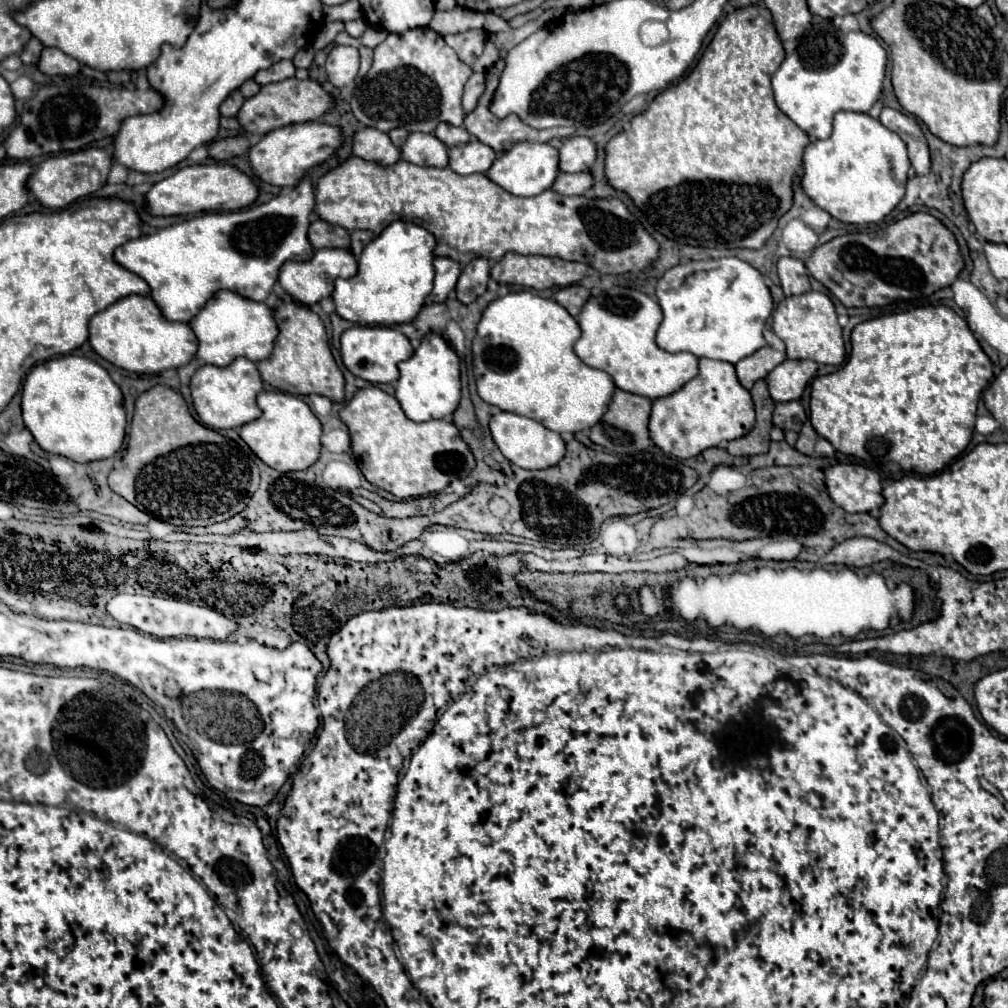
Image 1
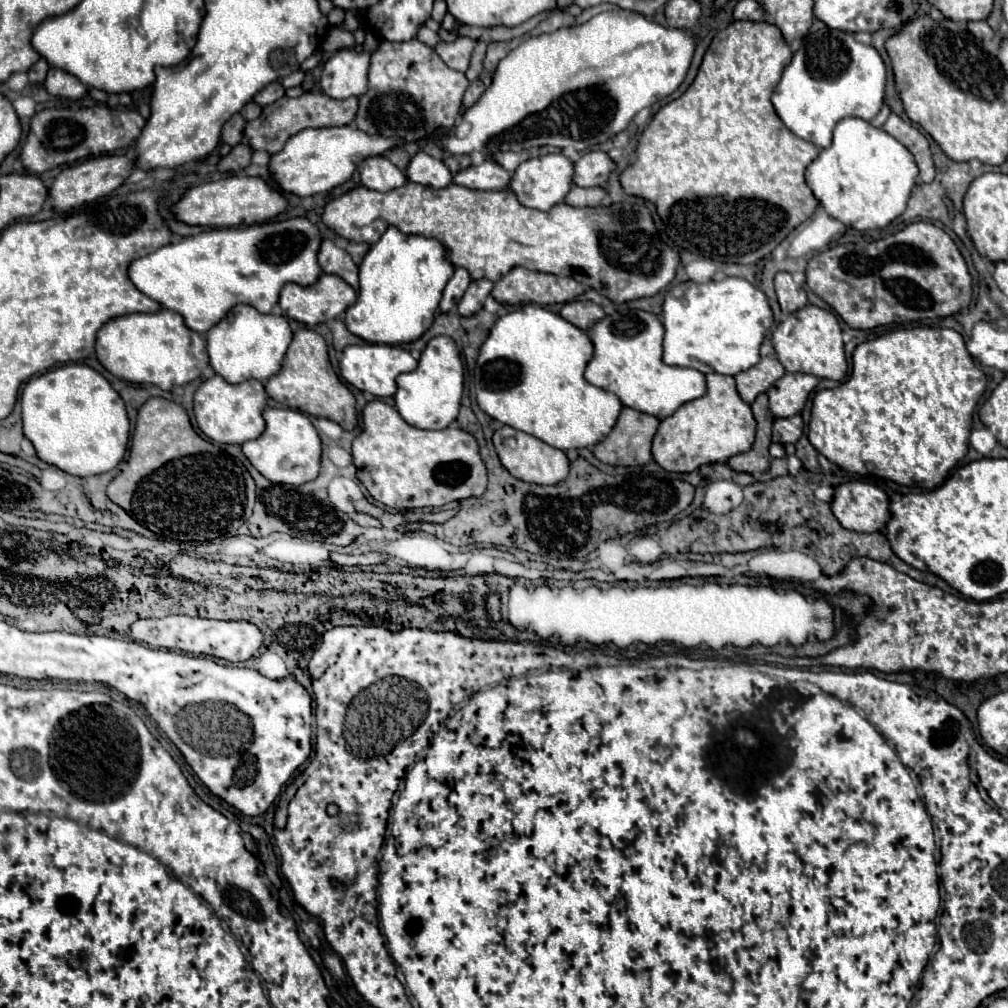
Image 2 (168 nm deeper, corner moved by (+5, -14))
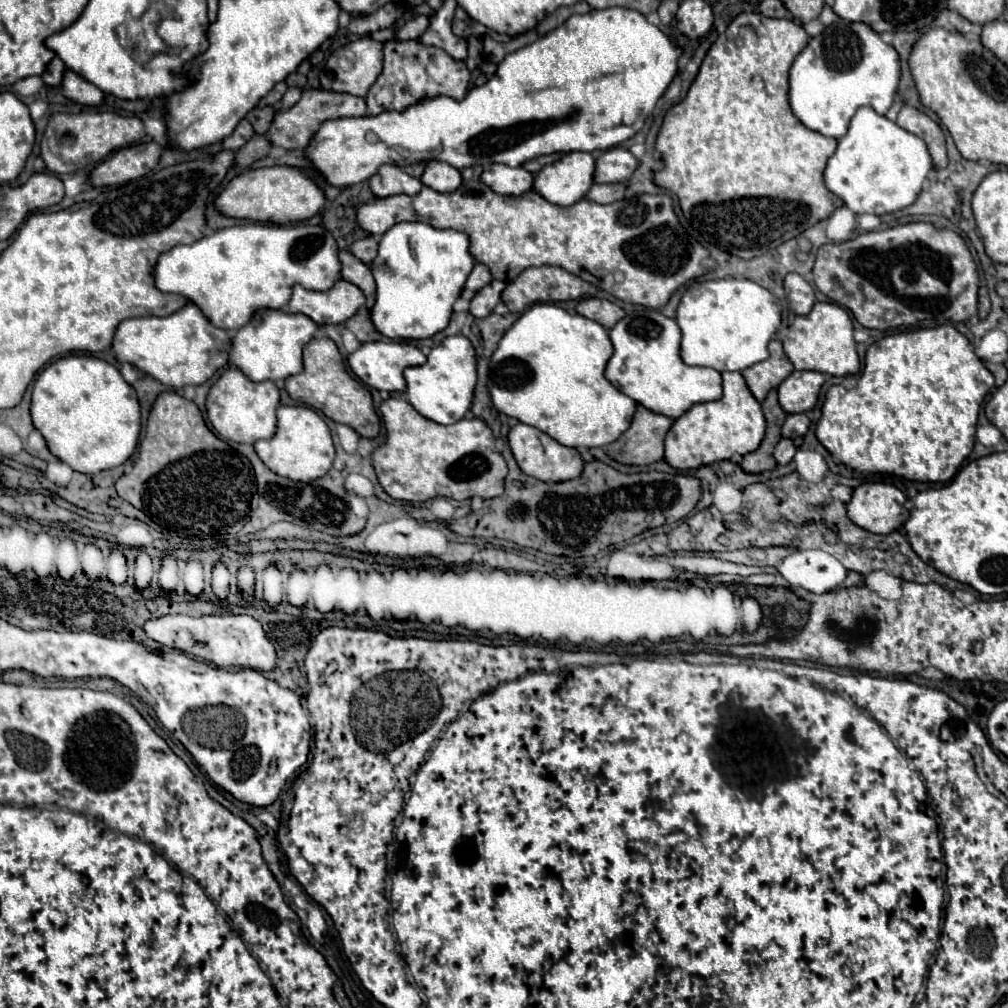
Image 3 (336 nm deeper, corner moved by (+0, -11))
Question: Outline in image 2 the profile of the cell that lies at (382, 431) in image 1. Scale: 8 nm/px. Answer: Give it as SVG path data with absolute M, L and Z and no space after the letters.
M372 400L366 404L362 412L364 432L352 442L354 464L358 468L358 480L368 488L372 498L378 502L396 508L396 510L412 510L412 508L438 508L450 502L458 502L470 496L482 496L488 484L486 466L478 452L478 442L472 434L462 428L444 428L444 430L420 430L410 426L394 406Z

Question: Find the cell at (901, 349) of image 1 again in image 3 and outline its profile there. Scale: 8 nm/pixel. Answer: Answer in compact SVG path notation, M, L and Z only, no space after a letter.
M941 325L933 329L915 329L905 333L887 335L881 343L875 343L865 353L865 367L855 383L855 387L831 387L825 395L825 403L821 409L821 419L817 423L817 439L819 443L841 463L847 467L859 471L859 473L893 473L897 477L905 477L909 481L931 481L931 483L945 483L955 477L961 463L967 459L967 455L973 451L975 445L975 429L977 429L977 415L981 409L981 403L985 395L993 389L993 375L983 365L983 361L975 355L971 343L965 335L961 335L953 325Z

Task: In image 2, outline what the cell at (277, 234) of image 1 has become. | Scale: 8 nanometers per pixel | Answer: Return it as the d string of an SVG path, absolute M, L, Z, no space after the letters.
M308 218L266 222L246 228L204 230L158 248L130 264L132 284L164 308L184 316L186 324L206 334L236 304L250 304L268 314L286 282L312 286L322 276L318 250L322 236Z

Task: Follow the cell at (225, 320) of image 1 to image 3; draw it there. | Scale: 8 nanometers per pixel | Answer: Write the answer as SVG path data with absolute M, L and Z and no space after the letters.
M261 309L251 317L247 325L235 331L231 337L229 361L239 367L251 381L277 381L297 375L303 369L301 349L315 335L319 325L307 315L283 313L279 309Z

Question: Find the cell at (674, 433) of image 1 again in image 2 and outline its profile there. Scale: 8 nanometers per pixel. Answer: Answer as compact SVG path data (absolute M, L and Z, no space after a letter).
M708 374L708 392L702 398L682 404L672 416L660 422L652 442L654 460L668 472L684 474L702 464L726 462L728 458L750 450L756 434L756 420L750 406L738 396L732 376Z

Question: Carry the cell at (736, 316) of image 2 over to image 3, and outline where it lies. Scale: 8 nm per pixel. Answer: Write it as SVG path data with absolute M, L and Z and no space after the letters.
M727 277L727 279L715 279L715 281L713 279L695 281L683 293L679 307L677 307L675 321L681 329L683 363L711 367L715 371L743 371L769 357L767 343L781 325L781 305L779 305L779 299L771 291L767 291L765 287L761 287L749 279Z

